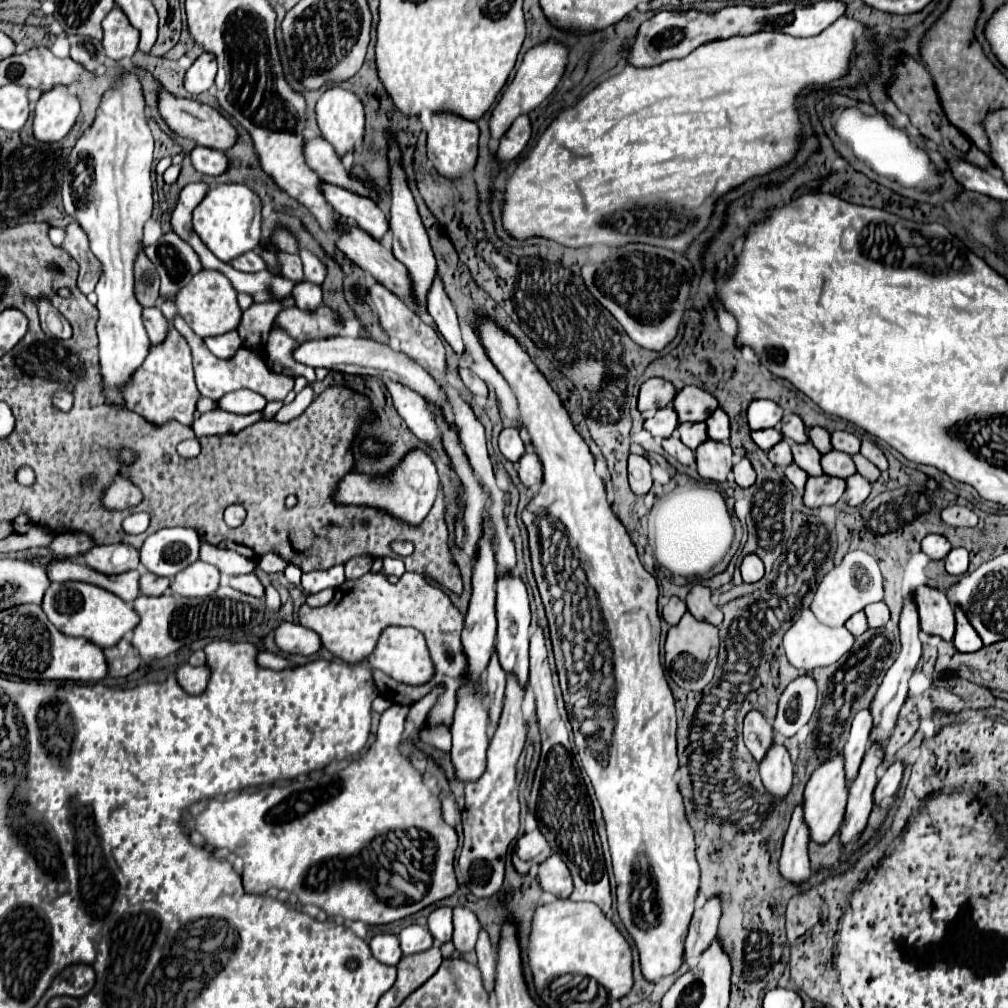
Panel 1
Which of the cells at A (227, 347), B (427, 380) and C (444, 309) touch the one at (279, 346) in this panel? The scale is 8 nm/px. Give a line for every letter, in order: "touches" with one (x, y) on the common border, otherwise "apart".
A: apart
B: touches (297, 360)
C: apart

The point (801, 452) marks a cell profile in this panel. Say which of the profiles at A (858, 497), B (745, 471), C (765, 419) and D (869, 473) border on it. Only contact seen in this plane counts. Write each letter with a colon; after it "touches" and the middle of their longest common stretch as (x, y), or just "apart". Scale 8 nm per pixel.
A: apart
B: apart
C: apart
D: apart

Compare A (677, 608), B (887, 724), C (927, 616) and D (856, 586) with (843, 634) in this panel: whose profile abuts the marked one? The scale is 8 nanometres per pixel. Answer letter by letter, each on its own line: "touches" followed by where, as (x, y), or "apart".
A: apart
B: apart
C: apart
D: touches (820, 620)

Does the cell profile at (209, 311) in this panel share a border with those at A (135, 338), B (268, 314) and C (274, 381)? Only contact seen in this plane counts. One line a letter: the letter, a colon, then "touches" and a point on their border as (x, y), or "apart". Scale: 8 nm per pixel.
A: apart
B: touches (241, 319)
C: touches (189, 325)

